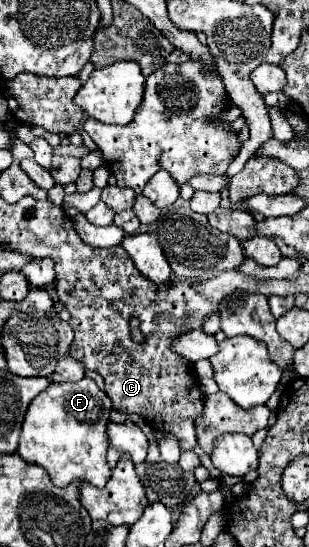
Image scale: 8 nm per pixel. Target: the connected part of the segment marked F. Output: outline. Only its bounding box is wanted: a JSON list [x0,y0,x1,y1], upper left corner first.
[17,378,111,488]

